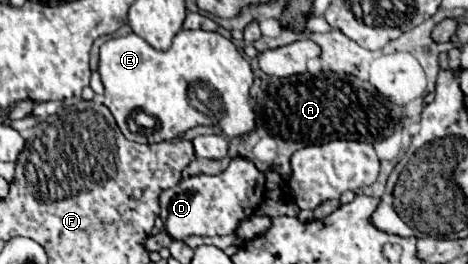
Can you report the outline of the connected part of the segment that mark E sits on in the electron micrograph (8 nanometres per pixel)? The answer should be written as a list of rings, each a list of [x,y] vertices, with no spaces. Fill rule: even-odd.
[[[181,30],[175,34],[173,44],[169,50],[161,52],[149,46],[143,38],[137,34],[127,34],[123,38],[111,38],[105,44],[101,44],[99,52],[99,74],[101,82],[105,86],[103,104],[111,110],[111,114],[117,120],[119,130],[125,134],[125,138],[133,142],[161,142],[169,138],[181,136],[185,130],[195,128],[199,124],[219,124],[227,136],[237,136],[253,130],[255,122],[255,110],[251,108],[249,88],[253,84],[253,72],[249,68],[249,62],[245,56],[235,48],[235,44],[225,38],[219,32],[207,32],[207,30]],[[133,110],[143,110],[145,114],[155,118],[153,128],[143,128],[141,132],[129,130],[129,116]]]

